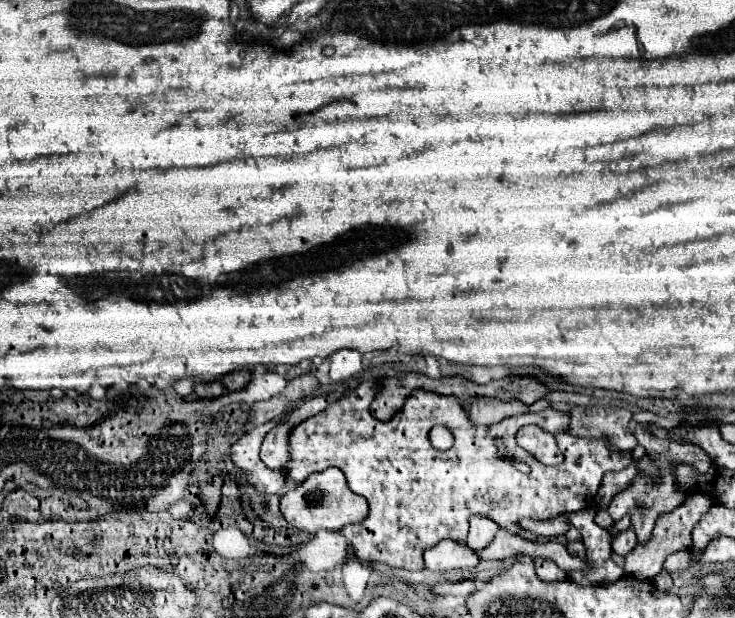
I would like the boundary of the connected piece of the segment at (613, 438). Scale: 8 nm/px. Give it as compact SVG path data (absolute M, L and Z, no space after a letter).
M575 406L571 410L571 432L577 436L589 436L589 438L607 436L615 450L629 452L637 446L637 440L629 430L629 420L631 420L631 412L627 412L625 408Z

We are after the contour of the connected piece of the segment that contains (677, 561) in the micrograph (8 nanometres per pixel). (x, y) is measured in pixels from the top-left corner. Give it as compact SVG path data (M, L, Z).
M690 550L677 551L666 558L663 568L667 572L683 572L692 568L691 559Z

